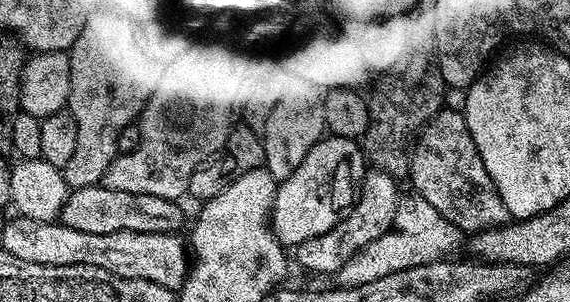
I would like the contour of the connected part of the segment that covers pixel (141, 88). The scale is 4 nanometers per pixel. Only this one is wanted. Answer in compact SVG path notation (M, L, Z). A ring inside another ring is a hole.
M92 17L84 24L69 51L69 109L73 120L77 120L77 152L73 152L69 164L62 167L62 171L71 190L102 183L107 169L119 154L117 136L121 136L121 132L142 115L157 85L157 73L135 35L136 27L115 18Z

